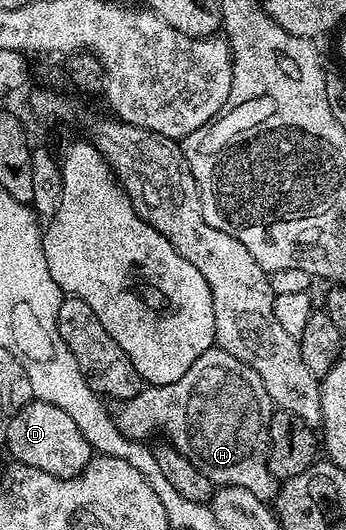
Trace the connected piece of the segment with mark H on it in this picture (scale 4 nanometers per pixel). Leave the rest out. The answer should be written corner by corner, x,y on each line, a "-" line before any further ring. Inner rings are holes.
213,345
178,381
170,385
148,385
134,397
117,402
114,407
116,428
127,439
148,441
155,431
161,431
179,455
185,455
216,487
245,487
254,497
265,501
276,498
278,480
268,467
268,432
272,426
274,404
262,377
238,357

